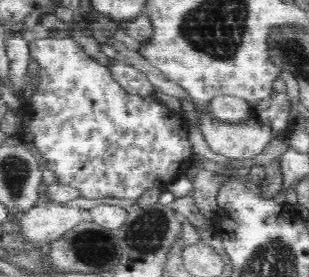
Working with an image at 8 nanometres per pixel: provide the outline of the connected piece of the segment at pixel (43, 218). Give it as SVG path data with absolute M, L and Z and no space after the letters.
M54 201L36 204L20 220L22 238L36 246L50 244L86 219L86 211L80 208Z

